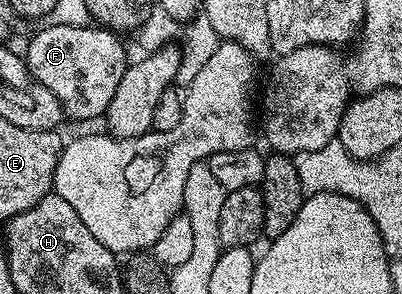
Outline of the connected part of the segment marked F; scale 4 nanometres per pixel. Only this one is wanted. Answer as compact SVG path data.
M48 23L40 33L35 33L31 37L31 42L27 45L25 60L27 69L31 76L37 79L61 103L64 114L75 121L91 121L94 117L102 118L106 114L109 103L113 99L113 94L117 91L117 83L121 83L121 75L125 75L129 64L129 56L123 50L123 45L118 36L110 29L102 27L61 27L54 23Z

